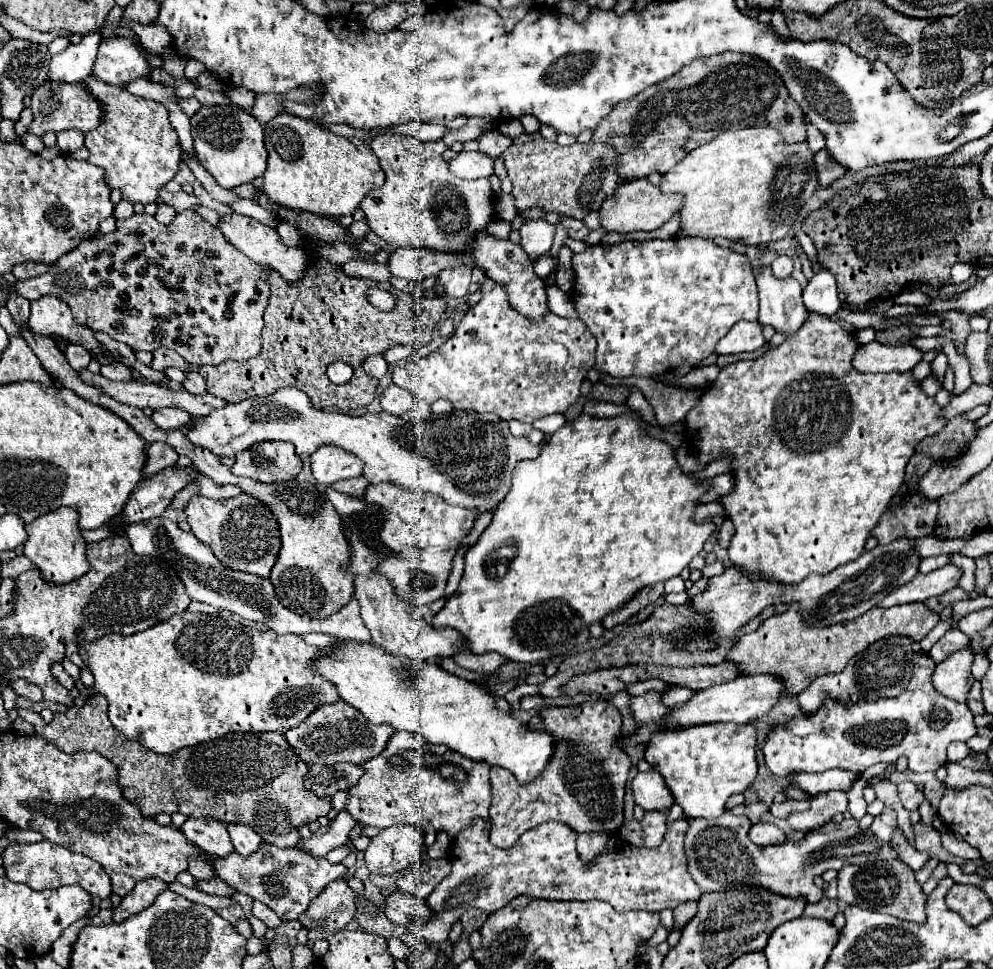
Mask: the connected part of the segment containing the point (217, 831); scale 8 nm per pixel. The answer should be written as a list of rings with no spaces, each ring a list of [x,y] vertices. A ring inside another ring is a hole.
[[[188,818],[180,826],[180,832],[208,858],[226,858],[234,852],[226,824],[214,818]]]

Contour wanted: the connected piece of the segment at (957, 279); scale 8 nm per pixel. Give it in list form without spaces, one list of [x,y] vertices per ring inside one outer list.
[[[956,264],[952,268],[952,276],[950,276],[950,282],[952,284],[962,284],[968,280],[968,276],[972,274],[972,268],[968,264]]]

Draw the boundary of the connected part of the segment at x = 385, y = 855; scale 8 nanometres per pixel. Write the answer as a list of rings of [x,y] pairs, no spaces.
[[[390,826],[370,840],[364,862],[370,872],[394,874],[412,866],[422,856],[422,834],[416,826]]]

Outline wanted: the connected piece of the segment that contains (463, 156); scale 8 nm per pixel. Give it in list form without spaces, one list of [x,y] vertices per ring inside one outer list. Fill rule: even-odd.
[[[460,152],[454,160],[448,162],[448,168],[458,178],[482,178],[494,174],[494,160],[482,152]]]

